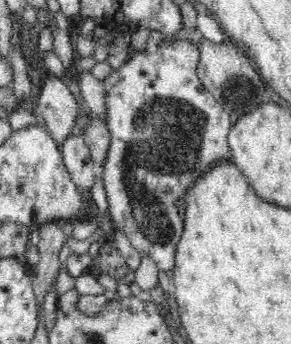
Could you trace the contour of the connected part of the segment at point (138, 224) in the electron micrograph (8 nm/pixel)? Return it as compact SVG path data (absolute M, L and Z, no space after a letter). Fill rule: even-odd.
M174 41L156 47L156 53L142 53L128 63L111 71L103 80L107 109L107 128L111 140L106 159L99 170L106 190L109 212L116 229L128 237L137 250L144 251L159 270L171 275L175 264L175 249L181 240L185 195L198 183L214 164L231 159L227 137L230 126L229 112L203 86L197 76L200 45L190 41Z

